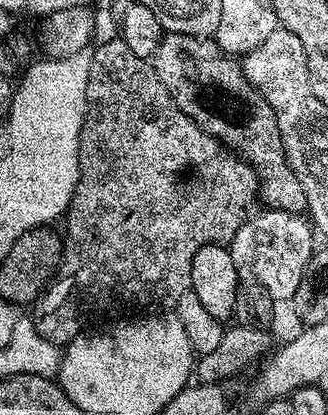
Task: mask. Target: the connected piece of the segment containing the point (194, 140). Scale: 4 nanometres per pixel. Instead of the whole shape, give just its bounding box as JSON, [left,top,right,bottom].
[34,36,258,348]

